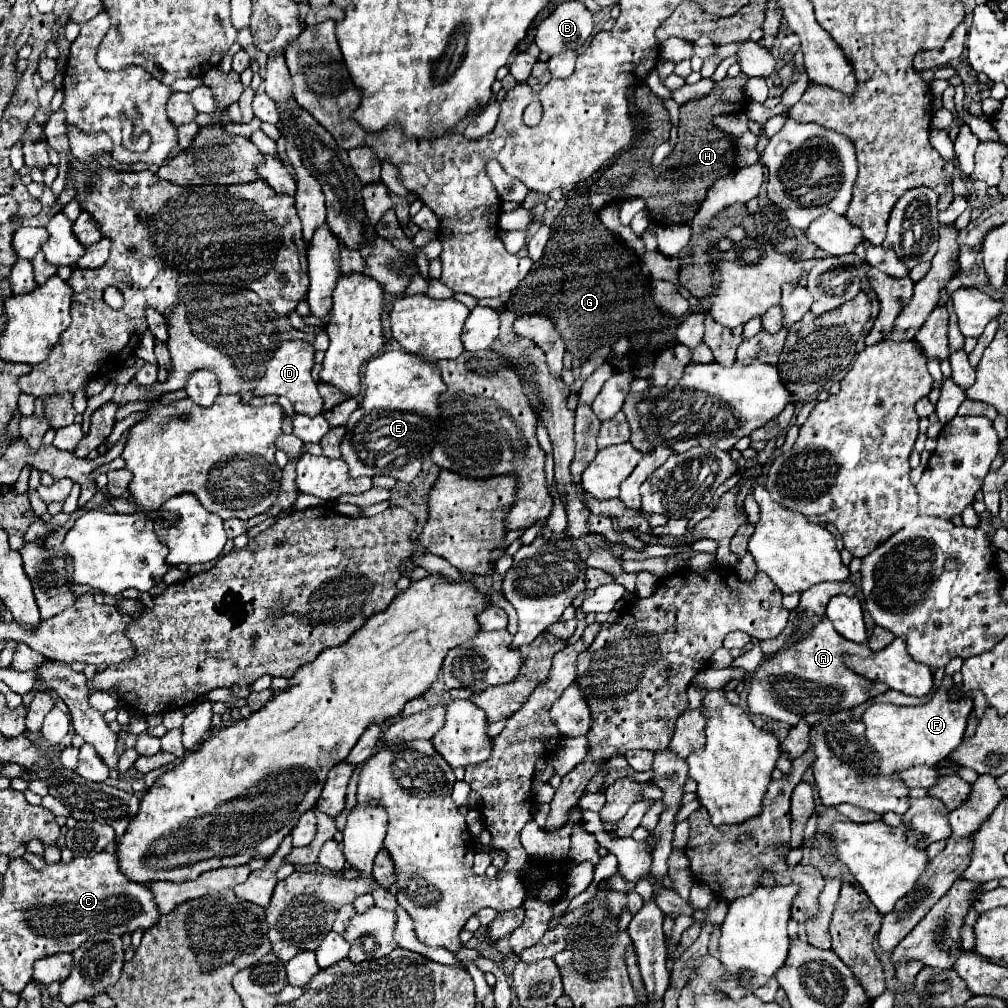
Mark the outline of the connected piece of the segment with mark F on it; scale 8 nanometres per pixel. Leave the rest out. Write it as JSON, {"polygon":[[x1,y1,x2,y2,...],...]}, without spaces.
{"polygon":[[944,676,942,686,934,694,934,698,924,706,892,706,892,704,872,704,862,722,866,724,866,738,880,754,880,772,894,774,912,766,936,766,944,760,952,750,956,750,964,740,964,730,968,716,974,708,972,698,964,698,962,702,952,702,948,698,948,690,954,686,950,676]]}

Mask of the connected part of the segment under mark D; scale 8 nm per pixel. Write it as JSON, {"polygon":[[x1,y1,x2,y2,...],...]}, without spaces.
{"polygon":[[290,340,290,342,284,342,274,358,268,362,268,368,266,368,266,376,260,380,260,384,256,386,254,394,256,396,286,396,292,406,294,406,294,412,296,414,308,414,308,416,316,416,322,412,322,396,318,392,318,384,314,382,312,378,312,366,314,366,314,348,304,342,304,340]]}

